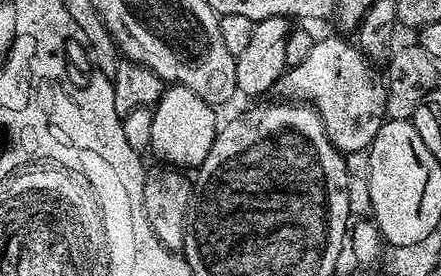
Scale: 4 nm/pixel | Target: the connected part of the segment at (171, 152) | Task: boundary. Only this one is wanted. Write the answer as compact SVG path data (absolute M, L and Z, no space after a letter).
M178 84L167 86L163 92L160 102L153 108L152 137L150 138L150 151L159 159L159 162L172 166L176 169L196 169L203 163L204 158L211 151L214 139L217 135L218 120L214 113L215 108L203 101L196 93Z

